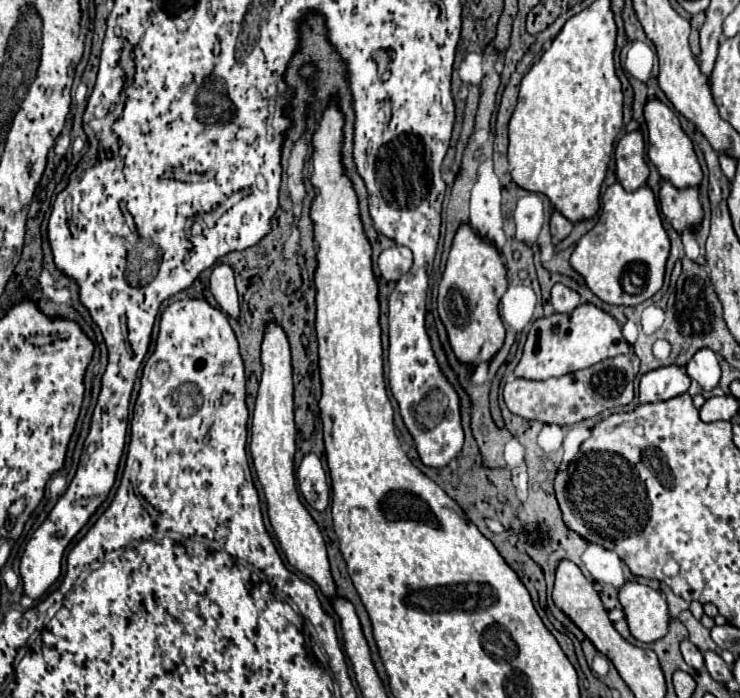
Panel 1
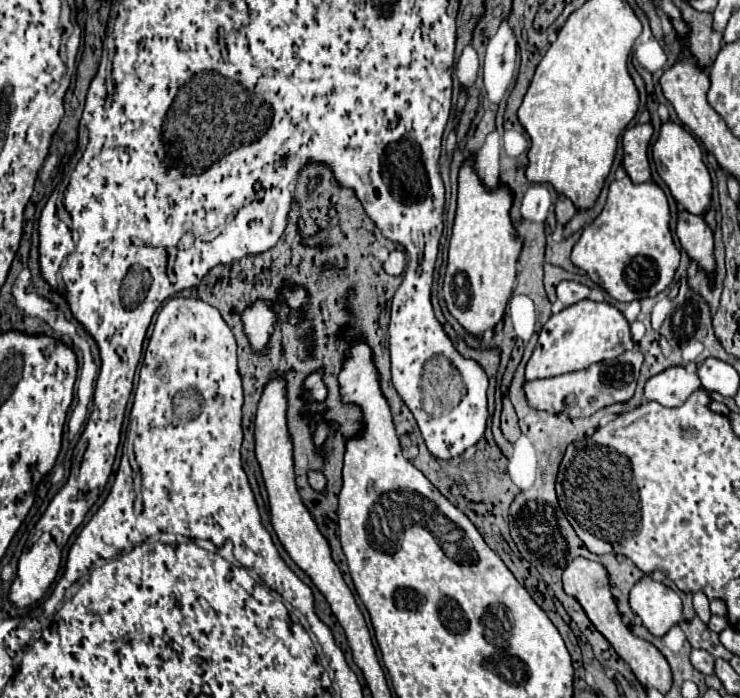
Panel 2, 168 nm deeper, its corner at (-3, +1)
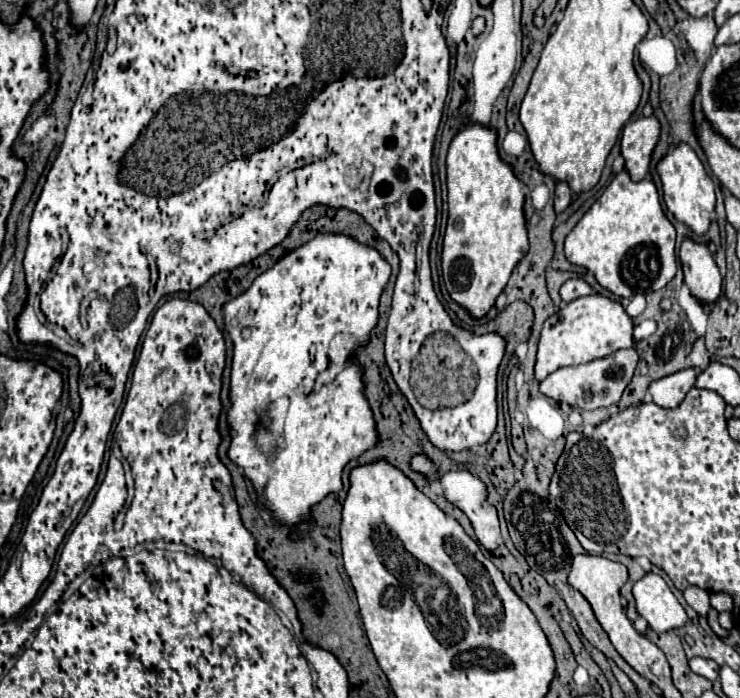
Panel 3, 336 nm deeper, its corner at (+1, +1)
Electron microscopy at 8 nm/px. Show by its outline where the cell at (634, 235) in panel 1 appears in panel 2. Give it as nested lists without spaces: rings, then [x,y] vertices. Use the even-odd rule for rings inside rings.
[[[626,176],[622,180],[614,180],[608,190],[608,200],[598,218],[594,218],[582,232],[580,240],[572,248],[572,264],[582,268],[594,284],[604,288],[618,302],[632,302],[660,294],[674,278],[674,272],[680,264],[680,252],[674,246],[670,232],[670,210],[666,202],[666,194],[652,180],[644,184],[632,184]]]

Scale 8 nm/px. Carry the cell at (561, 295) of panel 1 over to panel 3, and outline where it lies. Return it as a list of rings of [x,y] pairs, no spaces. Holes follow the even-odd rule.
[[[572,278],[572,280],[564,282],[560,288],[560,296],[564,302],[572,302],[572,300],[576,300],[580,296],[588,296],[588,294],[592,294],[592,288],[580,278]]]

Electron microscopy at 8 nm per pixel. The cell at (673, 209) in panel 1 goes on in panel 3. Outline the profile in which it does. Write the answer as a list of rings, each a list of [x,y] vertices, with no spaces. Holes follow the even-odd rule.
[[[684,238],[678,256],[682,260],[684,282],[692,296],[700,302],[714,302],[720,296],[722,276],[708,246],[694,242],[692,238]]]

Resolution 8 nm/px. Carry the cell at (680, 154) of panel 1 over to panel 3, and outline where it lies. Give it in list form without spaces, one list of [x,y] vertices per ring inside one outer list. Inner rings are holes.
[[[680,142],[666,152],[666,156],[658,162],[656,170],[662,180],[666,208],[674,214],[676,220],[690,226],[690,230],[694,234],[704,234],[710,226],[710,214],[714,212],[716,196],[714,196],[714,182],[706,174],[706,168],[700,162],[700,158],[696,156],[696,152],[688,144]]]

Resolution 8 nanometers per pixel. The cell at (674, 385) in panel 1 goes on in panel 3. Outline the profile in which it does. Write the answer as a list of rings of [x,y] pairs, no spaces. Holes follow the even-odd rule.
[[[684,368],[676,374],[668,374],[648,386],[648,392],[652,394],[652,400],[662,406],[662,408],[676,408],[688,390],[696,382],[696,372],[694,368]]]

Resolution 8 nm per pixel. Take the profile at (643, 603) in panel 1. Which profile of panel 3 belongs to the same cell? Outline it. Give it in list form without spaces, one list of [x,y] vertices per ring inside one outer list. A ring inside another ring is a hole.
[[[648,572],[644,578],[640,578],[634,584],[632,594],[638,614],[646,618],[648,626],[658,634],[680,628],[688,620],[684,608],[658,574]]]

